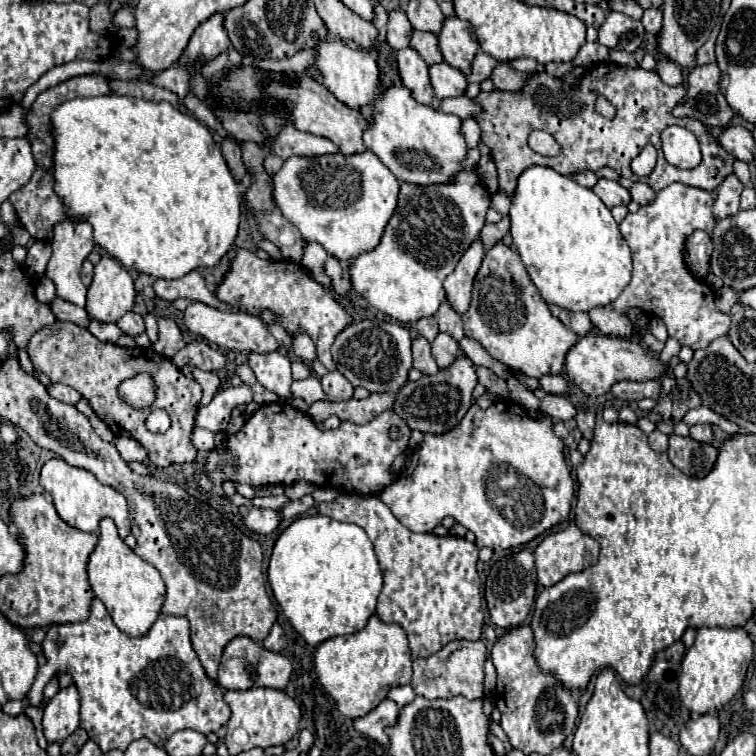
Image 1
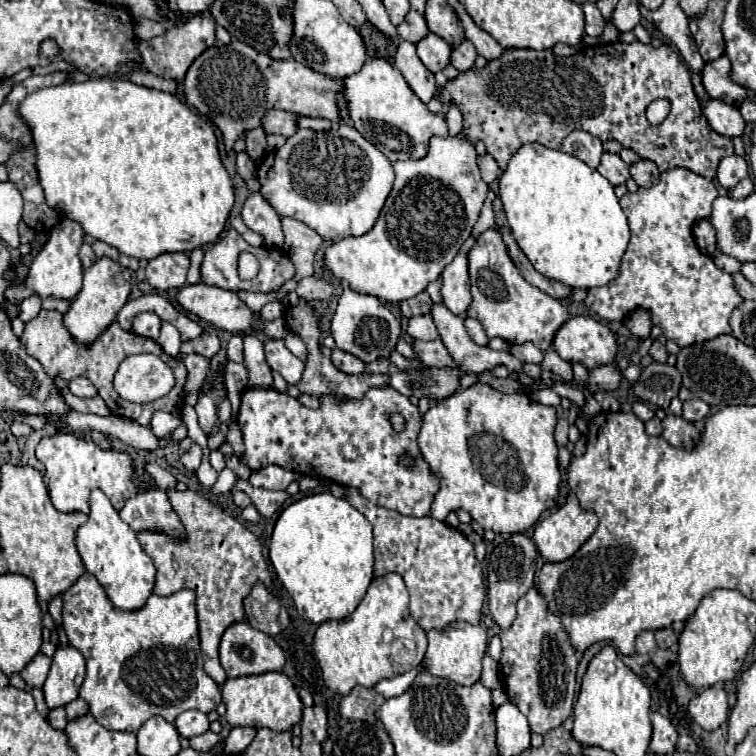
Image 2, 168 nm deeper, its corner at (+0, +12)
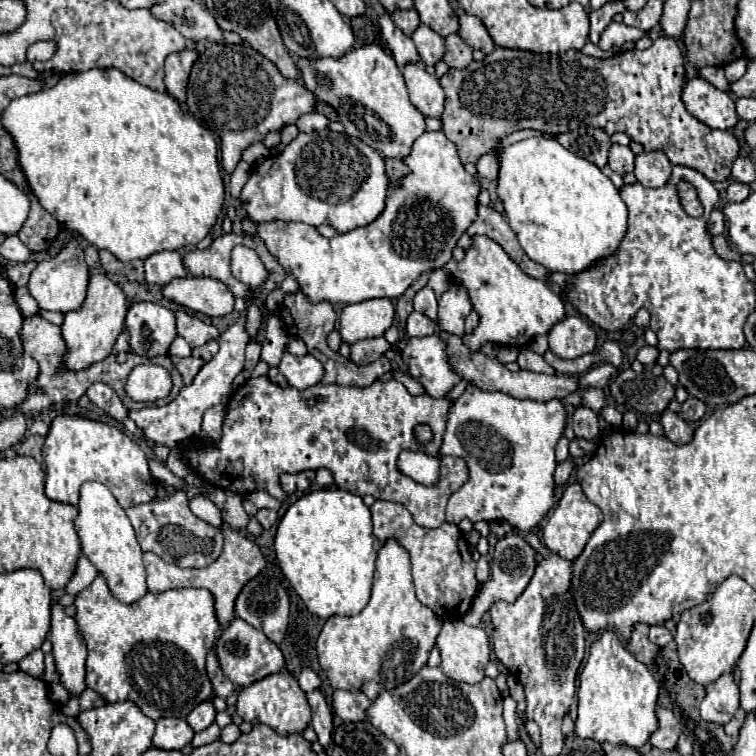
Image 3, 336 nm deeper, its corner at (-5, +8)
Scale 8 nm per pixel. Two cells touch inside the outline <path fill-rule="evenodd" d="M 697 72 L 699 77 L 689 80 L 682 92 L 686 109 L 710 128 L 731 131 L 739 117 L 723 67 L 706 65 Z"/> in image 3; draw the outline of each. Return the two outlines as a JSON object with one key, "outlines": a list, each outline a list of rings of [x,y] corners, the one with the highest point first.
{"outlines":[[[[706,65],[702,66],[700,69],[697,69],[697,72],[699,74],[699,77],[708,81],[708,83],[712,84],[714,88],[717,88],[717,90],[729,92],[729,81],[726,78],[723,67]]],[[[701,77],[686,83],[682,101],[688,112],[710,128],[731,131],[738,124],[735,99],[729,92],[717,90]]]]}

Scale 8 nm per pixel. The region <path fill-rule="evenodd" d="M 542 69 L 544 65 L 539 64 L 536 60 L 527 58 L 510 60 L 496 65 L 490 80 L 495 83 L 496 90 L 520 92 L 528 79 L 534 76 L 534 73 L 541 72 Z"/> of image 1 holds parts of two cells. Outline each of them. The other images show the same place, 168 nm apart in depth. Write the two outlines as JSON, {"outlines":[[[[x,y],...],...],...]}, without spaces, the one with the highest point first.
{"outlines":[[[[522,58],[516,60],[506,61],[510,68],[514,68],[520,72],[536,73],[541,72],[544,69],[544,65],[539,64],[536,60]]],[[[504,62],[504,64],[496,65],[493,70],[491,81],[495,83],[496,90],[501,92],[520,92],[524,88],[526,82],[534,73],[520,72]]]]}

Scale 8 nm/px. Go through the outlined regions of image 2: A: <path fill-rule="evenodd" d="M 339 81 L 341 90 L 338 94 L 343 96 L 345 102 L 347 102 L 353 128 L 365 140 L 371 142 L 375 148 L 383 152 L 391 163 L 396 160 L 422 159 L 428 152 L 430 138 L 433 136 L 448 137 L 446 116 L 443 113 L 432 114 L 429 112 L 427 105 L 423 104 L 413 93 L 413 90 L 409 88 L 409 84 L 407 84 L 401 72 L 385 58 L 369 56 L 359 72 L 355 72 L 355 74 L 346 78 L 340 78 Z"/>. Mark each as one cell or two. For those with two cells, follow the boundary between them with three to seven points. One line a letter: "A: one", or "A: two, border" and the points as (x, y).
A: one

